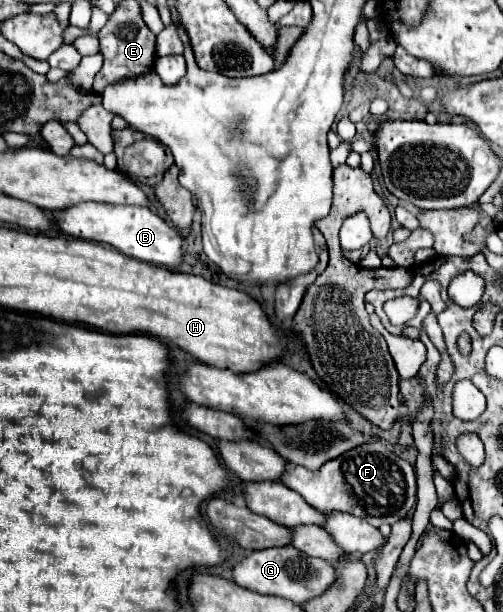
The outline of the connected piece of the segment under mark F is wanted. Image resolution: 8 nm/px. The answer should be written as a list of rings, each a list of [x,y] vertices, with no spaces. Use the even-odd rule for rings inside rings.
[[[369,442],[365,446],[353,448],[343,456],[323,464],[323,470],[319,472],[307,472],[299,466],[287,468],[281,476],[281,482],[287,488],[299,492],[307,500],[307,504],[319,512],[349,512],[357,518],[367,520],[375,528],[407,518],[417,502],[415,468],[399,456],[391,456],[391,450],[381,442]]]

